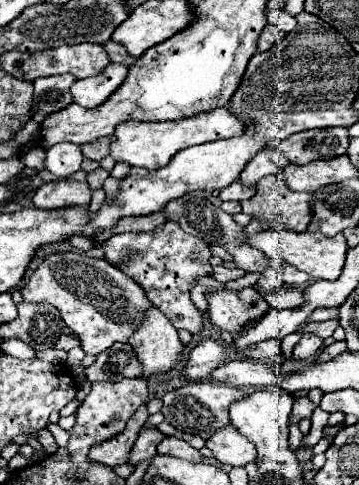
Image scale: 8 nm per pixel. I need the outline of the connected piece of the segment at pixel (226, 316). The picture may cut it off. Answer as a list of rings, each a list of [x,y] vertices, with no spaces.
[[[221,288],[205,294],[209,302],[209,318],[221,330],[231,332],[233,336],[249,322],[261,318],[269,308],[265,298],[255,288],[243,288],[239,292]]]

